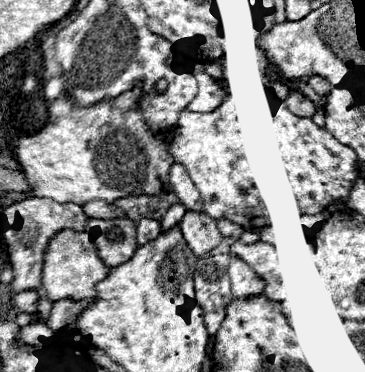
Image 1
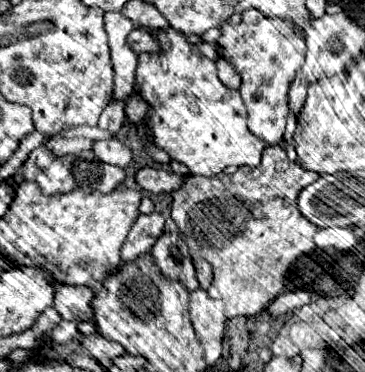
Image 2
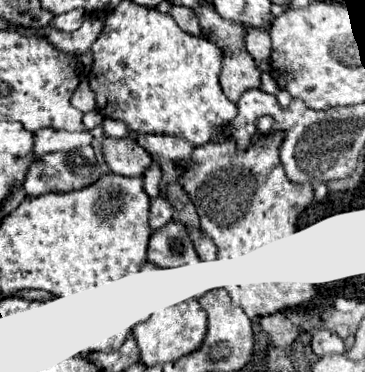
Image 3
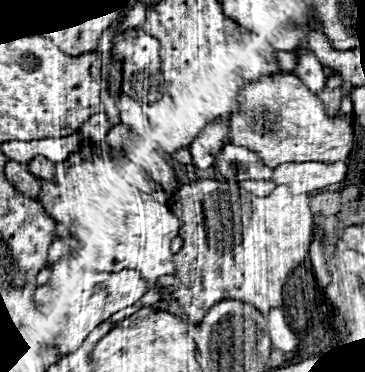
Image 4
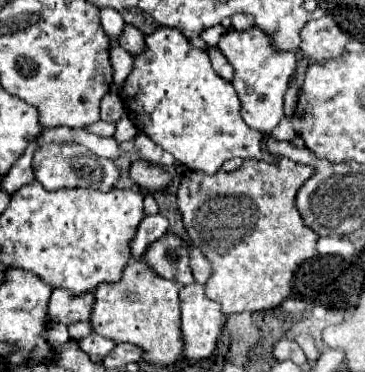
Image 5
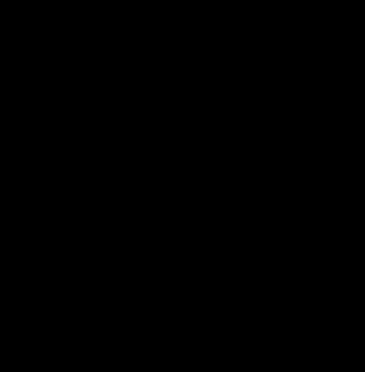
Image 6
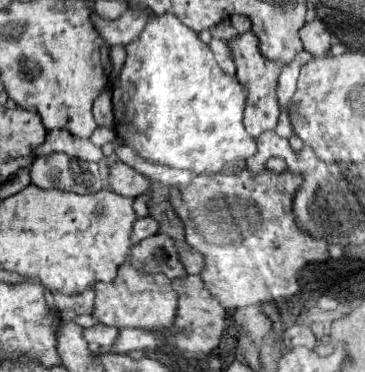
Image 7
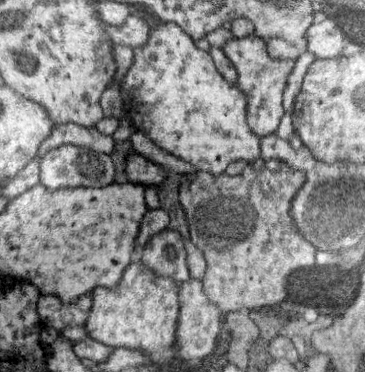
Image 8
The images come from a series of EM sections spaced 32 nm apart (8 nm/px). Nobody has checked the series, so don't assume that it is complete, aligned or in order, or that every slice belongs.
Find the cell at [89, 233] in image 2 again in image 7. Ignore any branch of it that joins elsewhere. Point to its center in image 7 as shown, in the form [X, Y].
[64, 239]

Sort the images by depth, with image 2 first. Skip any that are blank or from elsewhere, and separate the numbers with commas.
2, 4, 5, 8, 7, 3, 1

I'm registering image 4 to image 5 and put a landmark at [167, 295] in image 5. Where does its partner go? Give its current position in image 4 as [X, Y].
[277, 154]

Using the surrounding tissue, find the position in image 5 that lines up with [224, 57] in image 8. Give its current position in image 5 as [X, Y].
[222, 54]

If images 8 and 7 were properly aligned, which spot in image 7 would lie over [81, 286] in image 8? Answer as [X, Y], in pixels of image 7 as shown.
[82, 278]

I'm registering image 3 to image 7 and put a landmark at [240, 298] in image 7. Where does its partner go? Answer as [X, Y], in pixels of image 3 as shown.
[262, 306]

